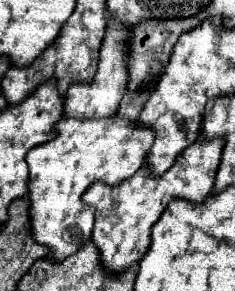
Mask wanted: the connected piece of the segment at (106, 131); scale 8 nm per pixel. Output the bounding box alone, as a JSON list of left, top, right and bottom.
[26,112,156,260]

